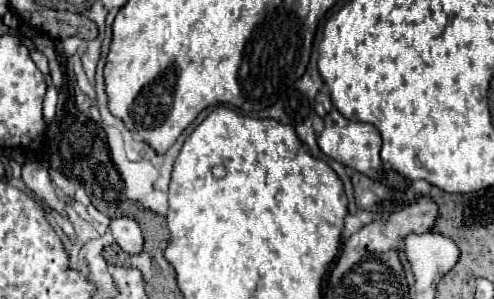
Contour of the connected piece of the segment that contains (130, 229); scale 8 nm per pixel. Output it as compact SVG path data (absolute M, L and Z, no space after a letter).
M130 217L112 219L110 229L112 229L114 241L120 245L122 251L126 251L130 255L136 255L136 253L142 251L142 245L144 245L142 231L140 231L140 225L134 219L130 219Z

